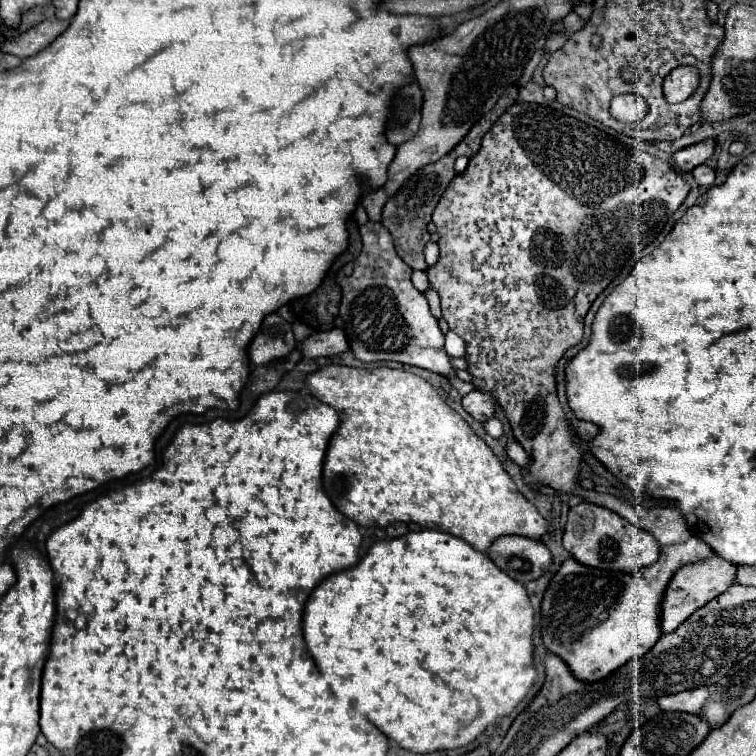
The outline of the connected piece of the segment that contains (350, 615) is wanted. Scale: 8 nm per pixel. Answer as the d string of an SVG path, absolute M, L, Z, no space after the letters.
M432 529L406 533L396 539L374 543L366 553L364 561L360 561L350 569L338 571L326 577L322 583L318 583L318 587L312 591L312 595L306 601L304 619L302 619L304 639L316 663L316 673L322 673L324 689L330 685L336 697L348 699L352 707L360 715L364 715L370 723L374 723L384 735L388 735L388 739L394 739L400 747L414 753L432 753L440 749L456 749L468 745L490 723L496 723L500 717L508 715L526 697L536 679L536 669L532 665L532 623L534 623L534 611L526 589L518 581L500 571L488 559L488 555L472 549L466 541Z

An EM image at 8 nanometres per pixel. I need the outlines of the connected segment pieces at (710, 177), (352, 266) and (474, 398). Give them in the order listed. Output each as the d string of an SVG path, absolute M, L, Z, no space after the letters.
M700 165L700 167L696 167L694 171L692 171L692 175L694 175L694 179L696 179L696 183L698 185L712 185L714 183L714 169L710 167L710 165Z
M368 221L360 227L360 233L364 237L362 253L348 265L344 265L338 273L338 285L342 289L342 305L340 305L340 317L344 319L344 331L348 335L350 349L360 361L372 363L372 361L398 361L406 365L424 367L428 371L440 373L440 375L454 375L454 369L450 365L450 357L444 351L444 333L440 331L434 315L428 309L426 297L414 289L410 275L412 269L396 255L394 243L390 233L382 227L382 223Z
M470 391L466 397L462 397L462 407L466 413L470 413L476 421L486 421L494 415L494 397L490 393L484 393L484 391Z

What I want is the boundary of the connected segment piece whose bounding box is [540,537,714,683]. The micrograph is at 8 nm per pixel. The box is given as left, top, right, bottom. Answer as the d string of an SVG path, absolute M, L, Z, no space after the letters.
M690 537L686 543L662 547L660 559L638 573L602 571L566 559L542 597L542 643L584 683L612 675L630 659L648 653L662 635L658 627L658 603L662 603L662 591L666 591L666 583L674 571L710 555L714 551L702 539Z

